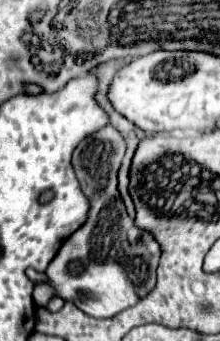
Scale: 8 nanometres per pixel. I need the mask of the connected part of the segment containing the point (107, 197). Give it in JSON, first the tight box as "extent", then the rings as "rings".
{"extent":[33,125,159,317],"rings":[[[111,125],[87,135],[79,143],[79,149],[73,151],[71,163],[81,191],[89,199],[91,213],[87,213],[87,221],[61,245],[45,271],[47,281],[35,285],[33,299],[37,307],[45,307],[53,297],[61,297],[91,317],[113,317],[133,307],[155,287],[159,245],[147,231],[133,225],[117,195],[117,171],[123,151],[125,141]]]}

